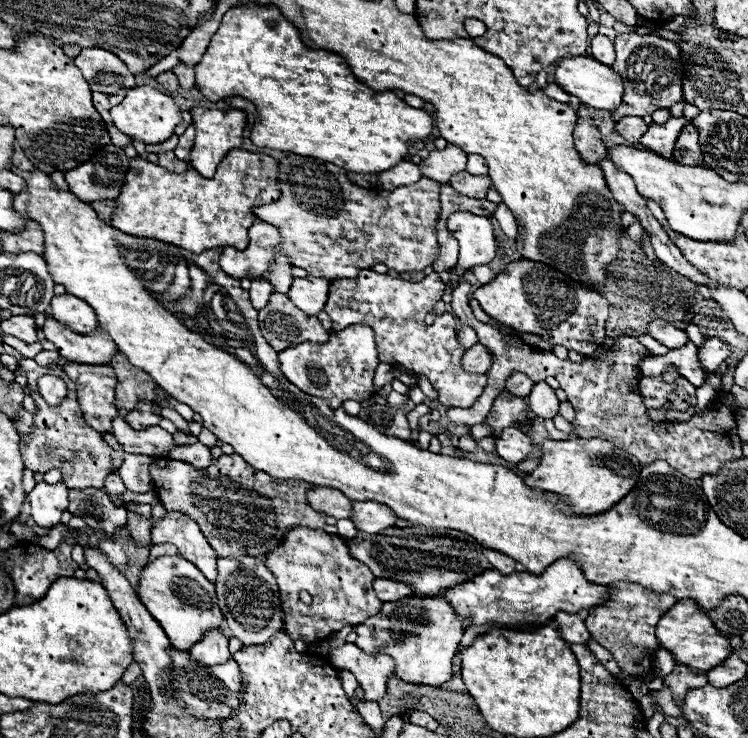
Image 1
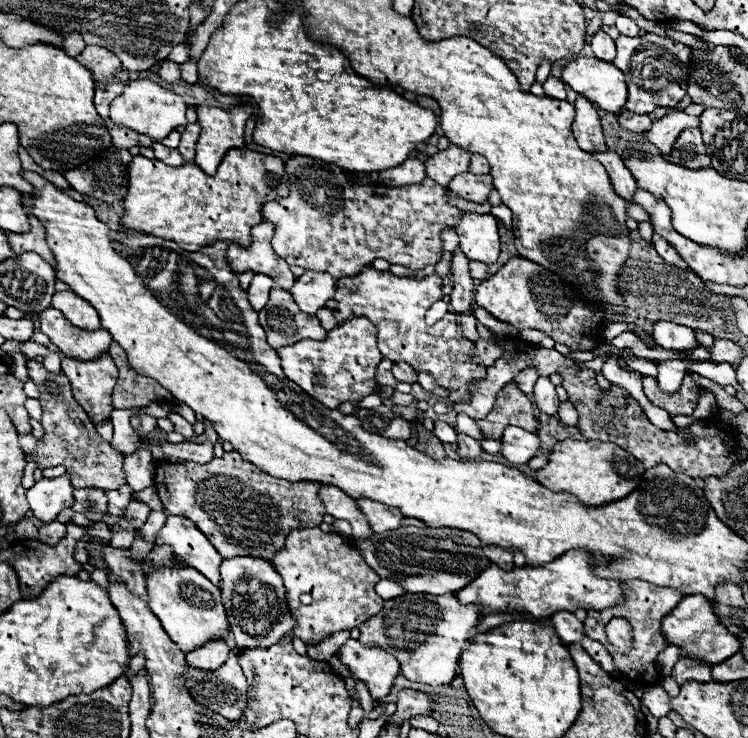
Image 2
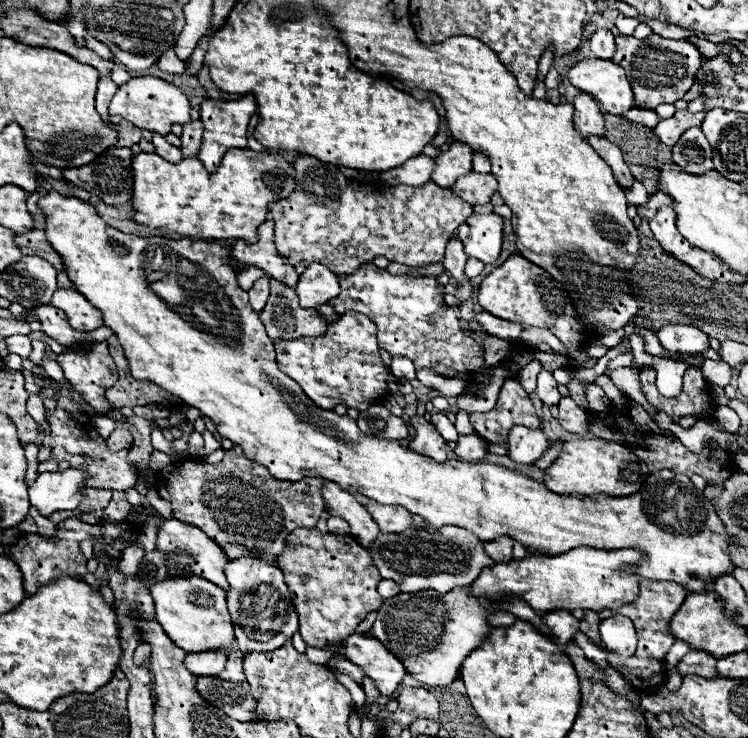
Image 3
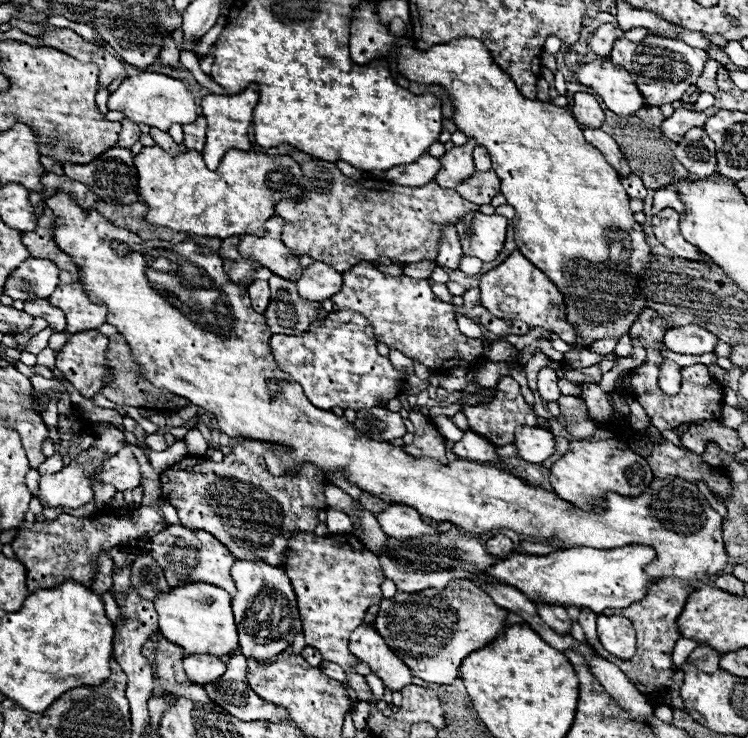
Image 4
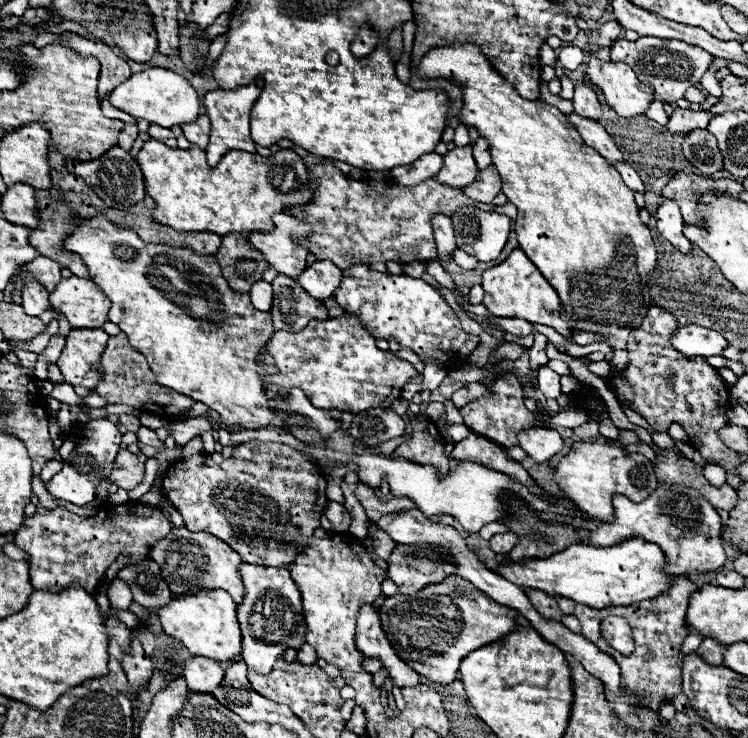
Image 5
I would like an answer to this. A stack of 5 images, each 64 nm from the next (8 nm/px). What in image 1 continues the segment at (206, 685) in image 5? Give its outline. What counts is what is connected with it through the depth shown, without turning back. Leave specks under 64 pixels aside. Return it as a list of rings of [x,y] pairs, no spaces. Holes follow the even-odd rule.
[[[222,628],[206,630],[204,636],[190,648],[190,656],[206,666],[224,664],[226,660],[230,660],[228,638],[224,636],[224,630]]]

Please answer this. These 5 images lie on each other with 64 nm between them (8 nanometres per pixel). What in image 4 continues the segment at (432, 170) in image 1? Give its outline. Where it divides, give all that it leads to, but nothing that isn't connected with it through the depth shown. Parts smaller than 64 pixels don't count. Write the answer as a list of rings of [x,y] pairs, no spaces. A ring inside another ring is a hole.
[[[466,142],[462,146],[452,146],[444,156],[440,156],[440,170],[436,174],[436,184],[442,188],[454,188],[458,182],[470,178],[474,174],[474,162],[472,162],[472,150],[474,142]]]

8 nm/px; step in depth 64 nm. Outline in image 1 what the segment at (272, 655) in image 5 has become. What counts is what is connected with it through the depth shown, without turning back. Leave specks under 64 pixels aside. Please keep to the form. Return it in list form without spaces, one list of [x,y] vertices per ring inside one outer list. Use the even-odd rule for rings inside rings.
[[[218,556],[216,560],[216,594],[218,606],[226,618],[228,628],[244,646],[260,646],[270,640],[272,634],[282,630],[284,614],[280,610],[278,584],[270,570],[266,570],[262,558],[250,556]]]

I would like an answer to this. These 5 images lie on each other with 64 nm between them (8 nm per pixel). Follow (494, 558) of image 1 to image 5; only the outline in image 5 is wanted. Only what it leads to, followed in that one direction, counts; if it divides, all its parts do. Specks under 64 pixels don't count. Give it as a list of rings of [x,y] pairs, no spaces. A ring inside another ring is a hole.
[[[510,532],[510,534],[496,534],[490,540],[490,548],[496,554],[508,554],[516,546],[516,542],[518,542],[518,536],[514,532]]]

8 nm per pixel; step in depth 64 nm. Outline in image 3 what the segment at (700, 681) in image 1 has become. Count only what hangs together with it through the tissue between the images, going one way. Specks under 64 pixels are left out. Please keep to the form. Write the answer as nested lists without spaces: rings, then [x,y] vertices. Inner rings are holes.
[[[690,650],[680,662],[678,662],[680,676],[702,676],[702,678],[714,678],[716,676],[716,660],[700,650]]]

